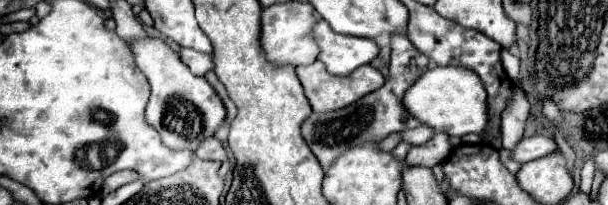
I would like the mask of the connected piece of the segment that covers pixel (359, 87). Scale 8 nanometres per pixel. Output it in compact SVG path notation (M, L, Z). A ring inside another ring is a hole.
M315 61L307 67L297 67L297 77L305 89L305 97L309 99L313 111L335 111L335 109L343 109L351 103L355 103L355 99L361 99L363 95L379 89L383 85L383 75L373 69L371 65L363 65L359 69L355 69L349 77L335 77L335 75L329 75L323 67L323 63Z

